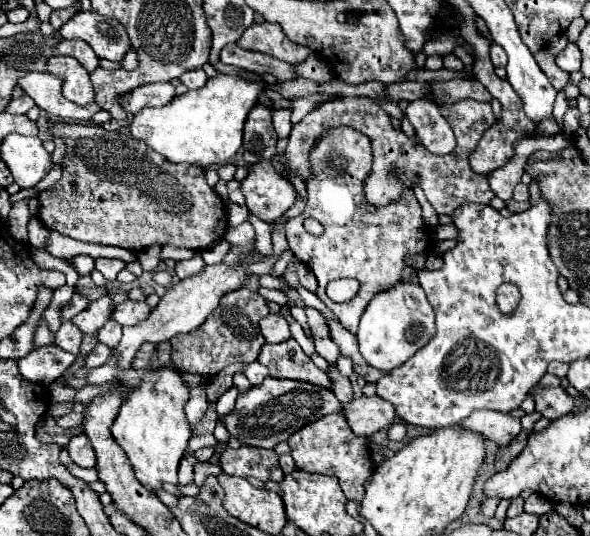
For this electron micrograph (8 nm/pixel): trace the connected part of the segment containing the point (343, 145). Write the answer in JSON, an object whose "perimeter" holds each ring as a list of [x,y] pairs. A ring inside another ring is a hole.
{"perimeter":[[[338,126],[338,128],[326,130],[310,150],[310,170],[312,170],[312,178],[306,182],[308,202],[306,202],[300,216],[286,222],[286,226],[284,226],[286,238],[288,238],[292,254],[300,262],[308,264],[310,270],[314,272],[314,276],[318,280],[316,296],[340,318],[340,322],[342,322],[342,326],[346,326],[346,330],[356,334],[358,322],[360,322],[360,316],[362,316],[366,304],[378,292],[388,290],[390,286],[394,286],[400,280],[402,268],[406,266],[406,264],[402,264],[404,256],[422,254],[422,252],[428,250],[428,246],[430,246],[430,230],[426,228],[426,224],[422,220],[420,204],[418,204],[414,192],[410,190],[410,186],[402,192],[402,200],[392,202],[388,206],[378,206],[376,208],[366,200],[364,182],[366,182],[366,178],[370,176],[370,170],[372,170],[372,148],[370,148],[370,140],[364,134],[360,134],[358,130],[348,128],[348,126]],[[306,218],[316,218],[324,226],[324,234],[322,236],[308,234],[304,230],[304,226],[302,226],[302,222]],[[336,278],[356,278],[360,282],[360,290],[350,302],[338,304],[338,302],[332,302],[326,296],[326,284],[330,280],[336,280]]]}

